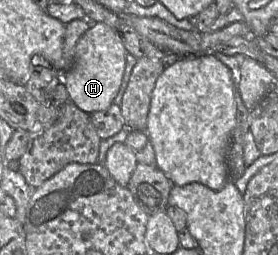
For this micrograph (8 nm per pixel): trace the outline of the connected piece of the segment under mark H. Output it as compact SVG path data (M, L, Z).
M97 22L77 43L71 68L62 77L69 99L87 114L107 110L117 96L125 71L127 50L112 27Z

